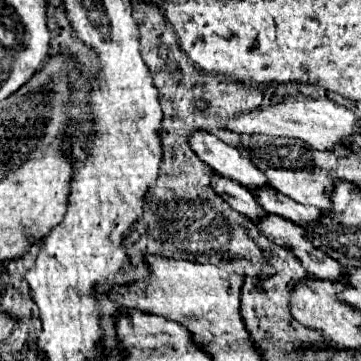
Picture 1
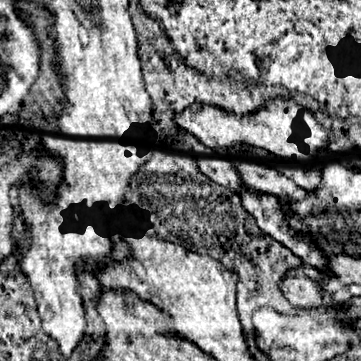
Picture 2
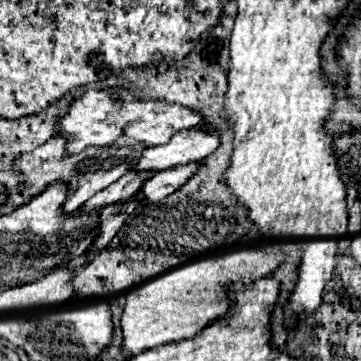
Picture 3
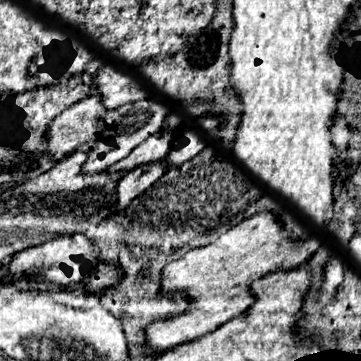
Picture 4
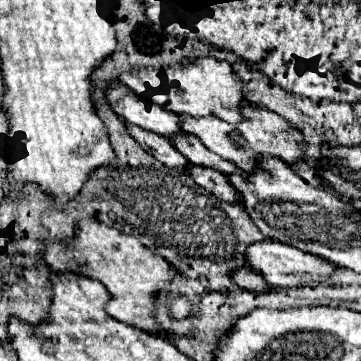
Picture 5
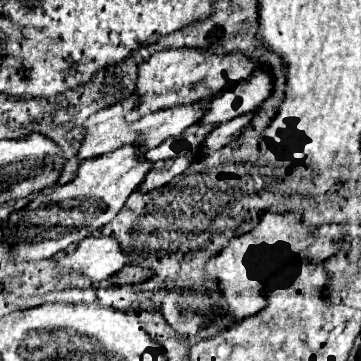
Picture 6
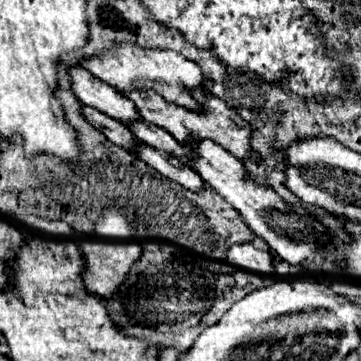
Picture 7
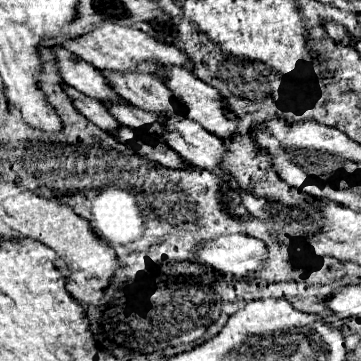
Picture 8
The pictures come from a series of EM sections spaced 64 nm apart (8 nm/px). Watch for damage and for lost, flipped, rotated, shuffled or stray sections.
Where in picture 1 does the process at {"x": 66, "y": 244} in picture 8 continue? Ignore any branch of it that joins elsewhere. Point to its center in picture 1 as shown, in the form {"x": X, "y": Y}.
{"x": 205, "y": 298}

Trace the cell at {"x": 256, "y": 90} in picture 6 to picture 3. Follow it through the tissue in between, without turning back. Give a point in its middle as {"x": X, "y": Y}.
{"x": 193, "y": 145}

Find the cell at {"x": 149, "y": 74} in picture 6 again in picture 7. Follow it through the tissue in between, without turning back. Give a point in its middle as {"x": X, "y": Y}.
{"x": 128, "y": 69}

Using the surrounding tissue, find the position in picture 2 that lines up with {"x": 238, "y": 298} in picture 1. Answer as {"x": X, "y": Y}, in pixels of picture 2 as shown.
{"x": 238, "y": 288}

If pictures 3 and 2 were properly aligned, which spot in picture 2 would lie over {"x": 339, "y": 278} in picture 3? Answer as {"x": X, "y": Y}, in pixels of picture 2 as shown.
{"x": 19, "y": 284}

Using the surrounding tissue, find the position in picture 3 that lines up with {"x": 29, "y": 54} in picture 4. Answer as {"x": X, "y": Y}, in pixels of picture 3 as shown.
{"x": 17, "y": 85}

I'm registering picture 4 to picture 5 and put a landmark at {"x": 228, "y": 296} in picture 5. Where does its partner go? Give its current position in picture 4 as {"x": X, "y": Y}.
{"x": 135, "y": 292}

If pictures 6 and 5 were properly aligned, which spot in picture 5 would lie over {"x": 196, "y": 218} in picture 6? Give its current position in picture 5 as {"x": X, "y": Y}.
{"x": 164, "y": 218}

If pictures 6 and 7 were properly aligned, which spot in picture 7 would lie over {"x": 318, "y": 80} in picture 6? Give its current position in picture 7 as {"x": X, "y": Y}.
{"x": 40, "y": 88}

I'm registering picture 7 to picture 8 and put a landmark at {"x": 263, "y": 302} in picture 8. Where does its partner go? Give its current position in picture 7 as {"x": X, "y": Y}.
{"x": 267, "y": 288}

